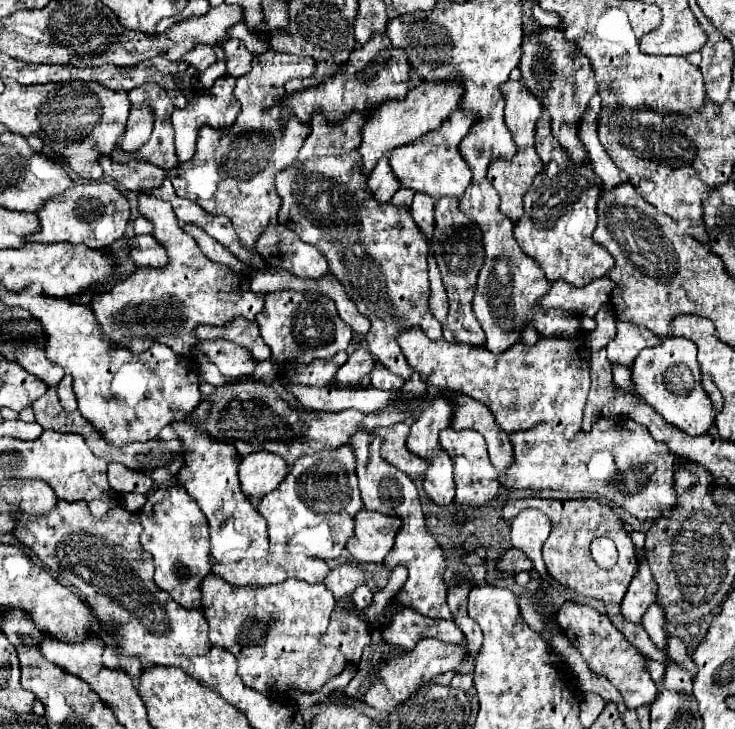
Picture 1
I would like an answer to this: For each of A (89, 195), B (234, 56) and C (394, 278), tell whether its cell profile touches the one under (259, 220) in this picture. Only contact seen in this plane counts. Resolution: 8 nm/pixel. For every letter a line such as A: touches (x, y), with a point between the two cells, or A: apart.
A: apart
B: touches (250, 68)
C: touches (277, 192)

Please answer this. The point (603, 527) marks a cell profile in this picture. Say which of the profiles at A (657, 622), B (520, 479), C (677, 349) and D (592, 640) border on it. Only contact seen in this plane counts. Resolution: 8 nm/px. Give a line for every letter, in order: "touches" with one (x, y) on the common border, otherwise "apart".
A: touches (652, 641)
B: touches (596, 498)
C: apart
D: touches (622, 633)

